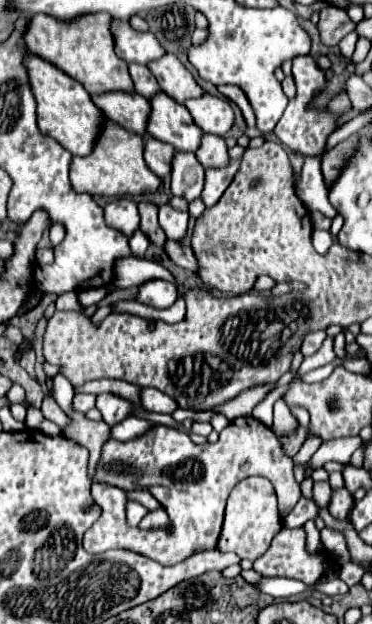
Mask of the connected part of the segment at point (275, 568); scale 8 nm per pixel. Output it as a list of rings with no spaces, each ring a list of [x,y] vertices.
[[[282,527],[270,549],[254,561],[254,569],[266,577],[288,577],[314,585],[316,579],[330,569],[330,563],[324,553],[308,555],[306,533],[302,527]]]

